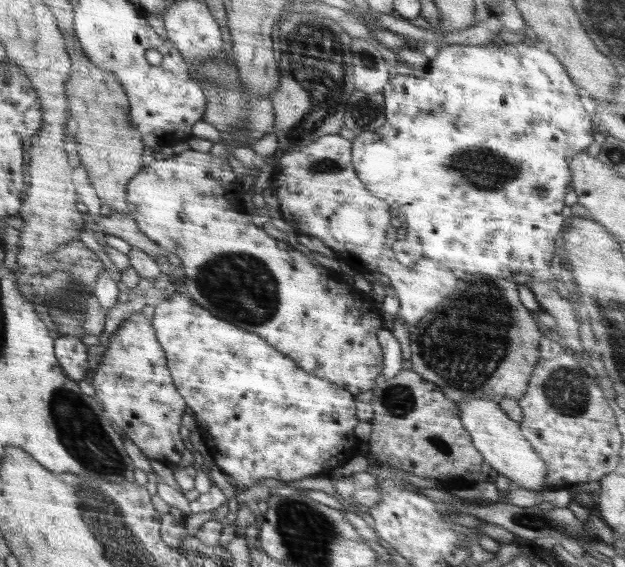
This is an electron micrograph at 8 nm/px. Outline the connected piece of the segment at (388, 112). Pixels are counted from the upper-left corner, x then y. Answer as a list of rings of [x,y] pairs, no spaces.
[[[524,42],[516,44],[504,43],[497,46],[488,45],[447,45],[440,48],[434,61],[434,67],[420,75],[412,76],[411,72],[403,69],[392,76],[382,91],[384,101],[384,125],[376,131],[362,133],[351,142],[351,159],[360,181],[366,185],[366,189],[383,199],[394,209],[398,209],[406,223],[410,225],[406,229],[406,243],[393,246],[396,259],[406,267],[414,267],[417,261],[426,257],[441,262],[448,269],[462,270],[464,273],[480,273],[498,277],[516,277],[521,279],[536,269],[553,268],[552,261],[555,249],[560,243],[561,234],[567,226],[566,219],[560,212],[564,209],[564,195],[571,189],[570,159],[574,155],[581,154],[593,143],[593,134],[597,127],[585,111],[580,101],[578,89],[573,79],[568,75],[566,68],[560,60],[542,45],[529,46]]]

